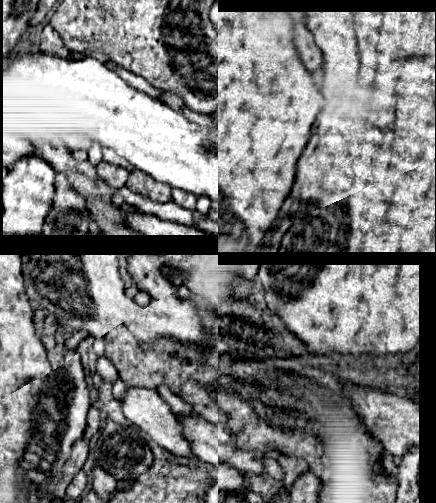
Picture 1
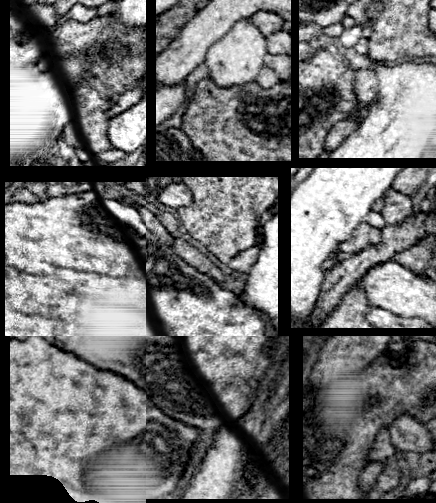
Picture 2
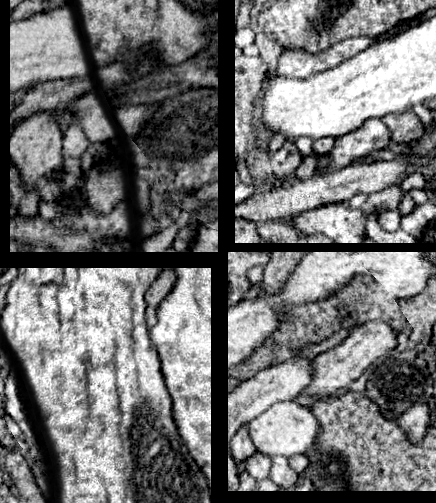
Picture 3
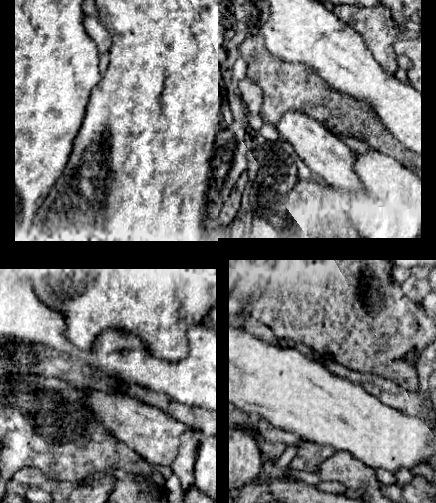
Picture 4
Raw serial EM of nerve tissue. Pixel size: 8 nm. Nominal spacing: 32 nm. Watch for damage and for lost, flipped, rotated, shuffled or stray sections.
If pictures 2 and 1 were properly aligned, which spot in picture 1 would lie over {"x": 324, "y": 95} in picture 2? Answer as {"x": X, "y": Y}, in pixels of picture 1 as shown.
{"x": 207, "y": 76}

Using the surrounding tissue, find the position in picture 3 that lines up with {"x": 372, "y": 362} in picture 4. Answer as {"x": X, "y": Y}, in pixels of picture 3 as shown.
{"x": 353, "y": 25}

